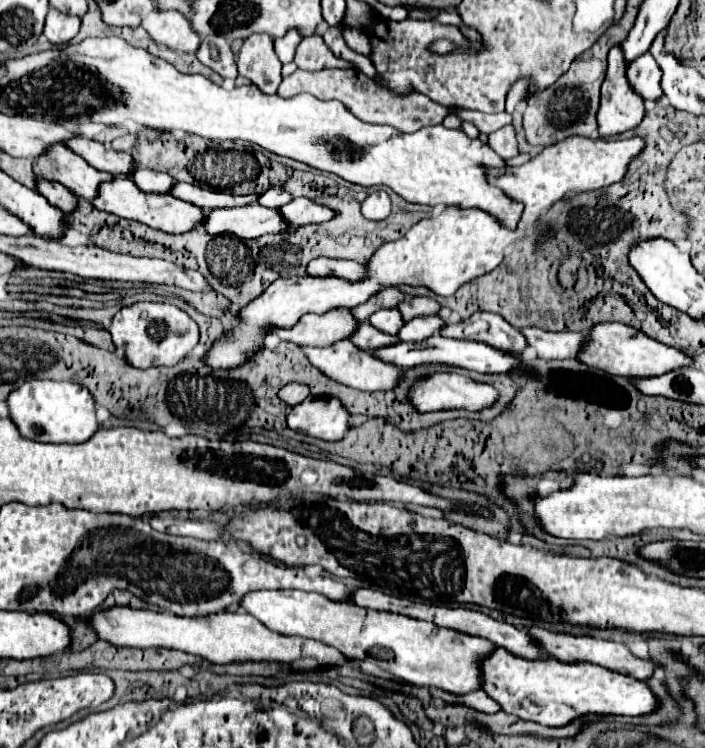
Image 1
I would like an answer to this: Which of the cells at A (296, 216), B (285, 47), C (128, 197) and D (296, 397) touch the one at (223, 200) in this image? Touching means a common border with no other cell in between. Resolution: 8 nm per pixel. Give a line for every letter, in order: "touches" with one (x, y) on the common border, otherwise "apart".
A: apart
B: apart
C: touches (187, 201)
D: apart

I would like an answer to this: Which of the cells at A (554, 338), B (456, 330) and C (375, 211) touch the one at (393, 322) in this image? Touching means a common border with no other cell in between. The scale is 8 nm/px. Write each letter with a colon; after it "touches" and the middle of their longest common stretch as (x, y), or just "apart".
A: apart
B: apart
C: apart

